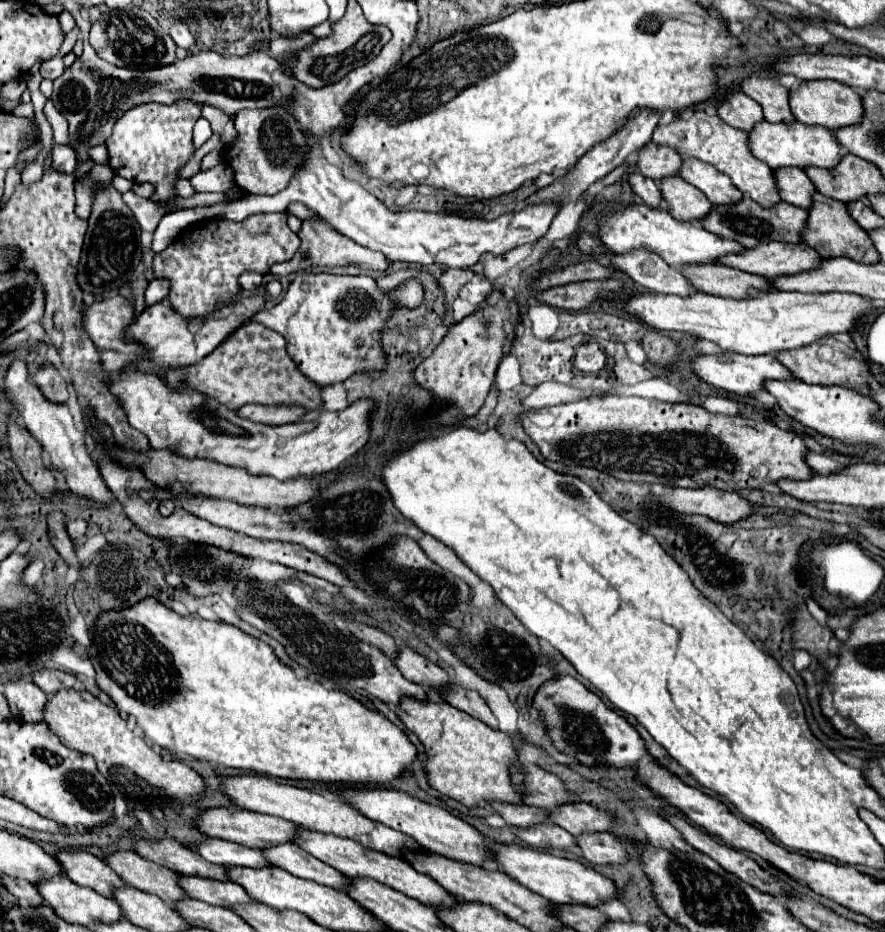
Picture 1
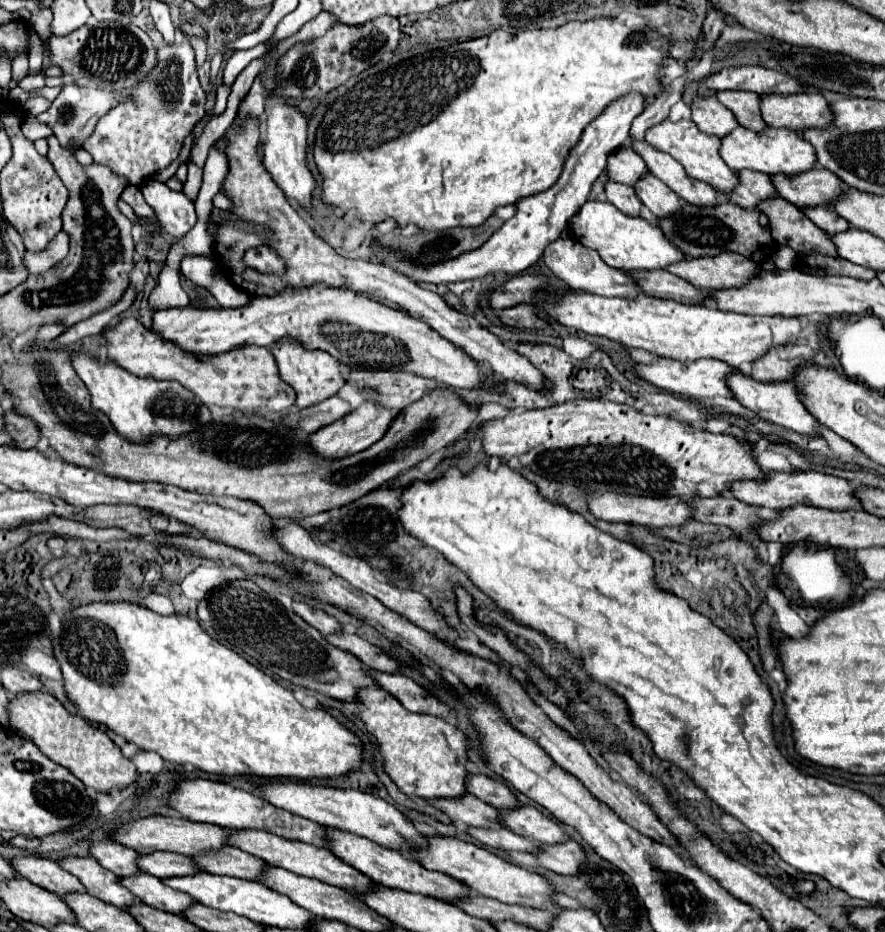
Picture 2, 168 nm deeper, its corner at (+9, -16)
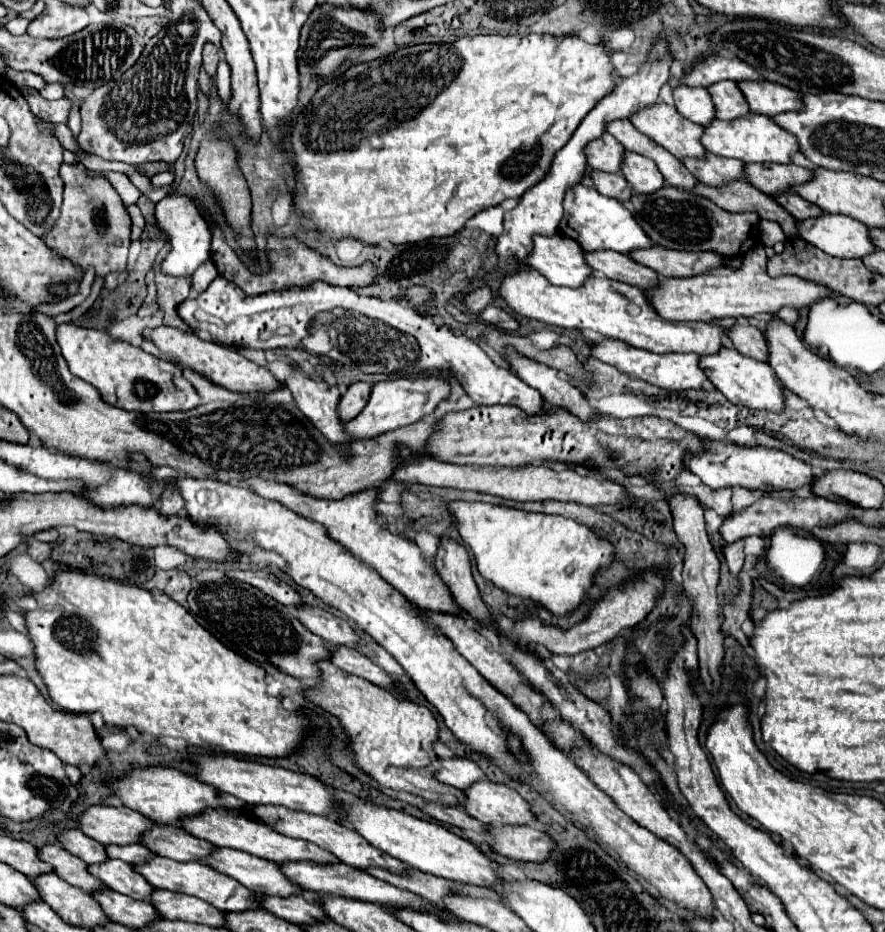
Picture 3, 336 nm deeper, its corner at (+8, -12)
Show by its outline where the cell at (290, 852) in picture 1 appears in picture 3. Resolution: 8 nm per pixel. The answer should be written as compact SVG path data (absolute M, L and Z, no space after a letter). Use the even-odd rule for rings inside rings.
M154 824L154 828L142 834L142 844L158 856L178 862L202 860L214 850L206 840L198 840L174 824Z

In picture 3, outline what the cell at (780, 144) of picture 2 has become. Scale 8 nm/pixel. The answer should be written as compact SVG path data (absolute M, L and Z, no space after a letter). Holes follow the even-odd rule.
M746 114L742 118L736 118L732 122L722 122L714 120L710 126L704 128L704 134L700 138L702 146L724 158L738 158L742 162L778 162L778 164L788 164L790 154L798 150L798 144L790 132L780 130L770 118L762 114Z

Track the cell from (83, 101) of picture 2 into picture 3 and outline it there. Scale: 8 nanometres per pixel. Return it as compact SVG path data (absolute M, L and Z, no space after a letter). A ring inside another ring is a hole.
M38 92L34 94L26 94L28 106L34 112L34 116L38 116L40 120L46 122L54 122L54 124L66 124L68 120L68 112L70 112L70 100L68 98L60 98L60 100L44 100Z

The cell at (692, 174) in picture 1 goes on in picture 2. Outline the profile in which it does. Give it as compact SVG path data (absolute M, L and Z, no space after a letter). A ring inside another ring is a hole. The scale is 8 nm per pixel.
M631 142L631 148L645 158L645 164L653 176L657 176L661 182L665 182L675 194L679 194L685 202L695 206L717 206L717 192L709 184L701 184L701 180L693 180L687 176L687 172L673 160L671 156L665 156L665 152L657 152L655 148L649 148L645 142Z

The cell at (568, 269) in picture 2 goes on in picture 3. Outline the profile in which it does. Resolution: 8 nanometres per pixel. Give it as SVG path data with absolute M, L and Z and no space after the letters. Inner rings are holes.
M534 236L528 264L550 284L578 288L592 274L582 260L582 248L568 236Z

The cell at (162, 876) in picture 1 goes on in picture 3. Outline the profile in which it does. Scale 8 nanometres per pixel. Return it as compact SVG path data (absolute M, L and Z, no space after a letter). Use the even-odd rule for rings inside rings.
M44 844L38 850L38 858L50 864L52 870L64 882L76 888L82 888L84 892L94 892L94 888L102 888L102 884L98 884L98 880L90 876L90 872L86 870L86 864L76 856L72 856L70 852L66 852L60 844Z

